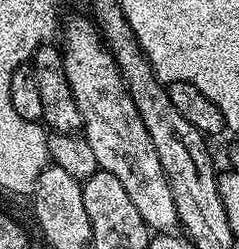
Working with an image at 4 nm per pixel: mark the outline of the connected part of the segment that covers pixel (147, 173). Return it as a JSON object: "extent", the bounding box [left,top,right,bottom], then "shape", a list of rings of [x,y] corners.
{"extent":[62,16,176,233],"shape":[[[87,16],[66,21],[62,25],[64,70],[70,91],[74,91],[74,103],[78,103],[78,111],[82,111],[82,136],[94,150],[97,166],[110,171],[110,175],[115,175],[122,187],[126,187],[149,230],[156,233],[175,230],[176,208],[166,171],[162,171],[162,163],[158,163],[158,151],[154,151],[154,142],[146,131],[146,123],[142,123],[142,115],[138,115],[138,107],[134,107],[134,99],[130,99],[128,84],[122,79],[116,60],[108,52],[99,29]]]}

